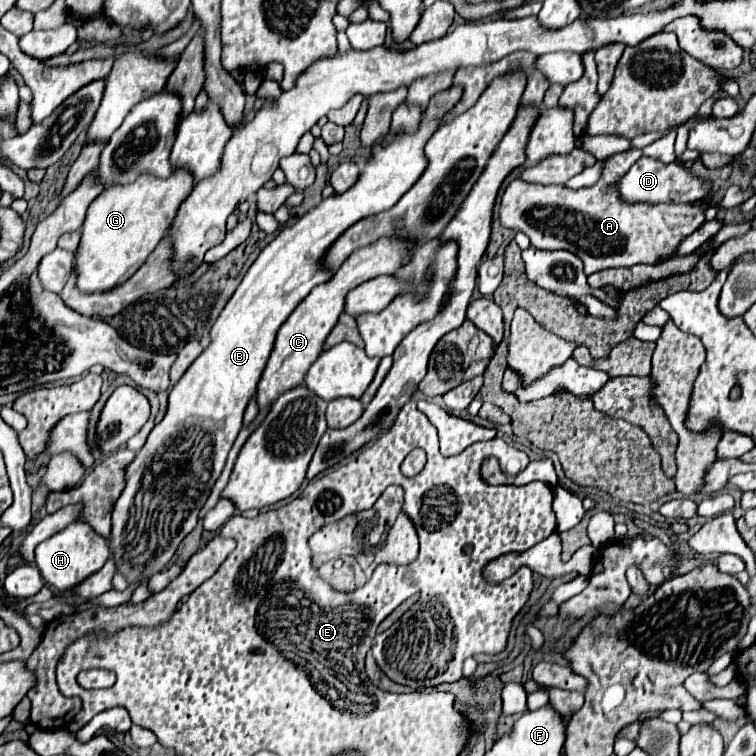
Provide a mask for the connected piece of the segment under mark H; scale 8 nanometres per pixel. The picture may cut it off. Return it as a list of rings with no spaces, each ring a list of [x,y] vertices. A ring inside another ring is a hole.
[[[76,520],[64,530],[60,530],[58,534],[54,534],[52,538],[44,540],[36,548],[36,566],[48,586],[56,588],[58,592],[66,592],[66,590],[74,590],[88,576],[98,572],[108,560],[108,556],[110,556],[108,542],[102,540],[86,522]]]

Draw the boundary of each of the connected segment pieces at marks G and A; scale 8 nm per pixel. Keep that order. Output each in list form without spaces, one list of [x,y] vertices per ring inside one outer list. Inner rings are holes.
[[[186,168],[174,170],[170,178],[142,174],[128,186],[108,186],[88,208],[82,226],[82,240],[76,252],[78,286],[82,292],[110,290],[124,284],[150,256],[172,226],[180,204],[194,188],[194,178]]]
[[[628,150],[622,154],[608,156],[598,182],[590,188],[570,190],[564,186],[542,186],[524,180],[514,180],[508,184],[502,206],[500,224],[504,228],[524,232],[530,242],[538,244],[538,250],[568,250],[584,262],[584,274],[590,276],[606,268],[630,268],[634,264],[658,264],[668,260],[678,252],[680,242],[698,230],[706,222],[706,208],[736,208],[744,204],[754,190],[742,190],[740,186],[730,186],[726,196],[716,204],[708,200],[706,206],[692,204],[644,204],[644,202],[624,202],[618,194],[618,182],[624,172],[642,156],[642,150]]]

